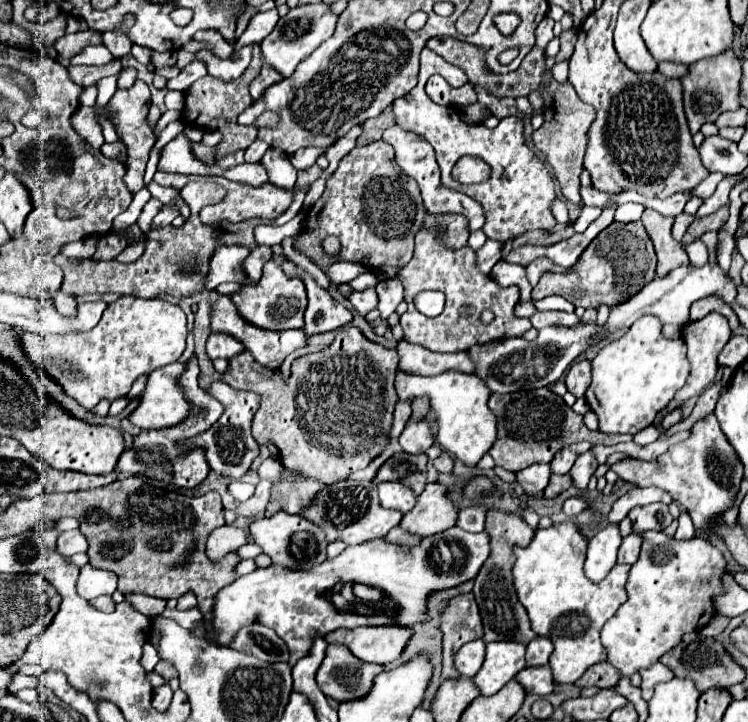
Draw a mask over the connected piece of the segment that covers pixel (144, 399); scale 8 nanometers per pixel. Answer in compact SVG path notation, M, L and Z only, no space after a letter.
M175 361L149 375L137 407L129 413L129 421L133 425L139 429L159 429L159 407L163 419L161 427L167 427L167 421L179 421L179 417L189 416L192 406L185 397L185 391L179 387L185 367L187 363Z

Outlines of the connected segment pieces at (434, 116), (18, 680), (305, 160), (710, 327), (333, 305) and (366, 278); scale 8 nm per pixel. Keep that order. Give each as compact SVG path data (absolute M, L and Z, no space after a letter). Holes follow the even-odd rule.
M425 47L421 51L421 69L419 69L417 85L405 97L399 97L393 101L393 113L395 113L397 125L405 131L417 133L419 137L423 137L433 145L437 163L441 167L441 181L445 187L461 191L485 207L485 217L487 217L485 235L489 239L507 243L533 229L551 231L557 225L557 219L551 213L551 205L555 201L553 179L549 177L549 171L545 169L545 165L525 145L521 119L505 117L501 119L497 129L487 129L483 123L471 125L463 121L461 111L457 107L437 105L425 93L425 83L435 73L439 73L451 87L461 87L467 83L467 75L459 67L447 63L443 57L439 57L437 53ZM463 155L475 155L487 161L493 169L491 179L487 183L477 183L477 185L461 185L459 181L455 181L451 177L451 169L455 161Z
M16 673L14 674L11 685L9 686L9 691L10 693L15 694L23 688L35 689L36 687L39 687L39 683L41 683L41 681L39 681L37 677L24 676L20 675L20 673Z
M307 147L307 149L299 149L299 151L295 151L289 159L291 159L291 163L293 163L295 169L309 169L309 167L317 161L317 157L319 157L321 153L325 153L325 149Z
M709 313L707 317L699 319L699 321L689 321L685 323L685 327L681 329L681 339L685 341L687 345L687 359L691 363L691 373L687 377L687 383L675 393L673 401L659 413L657 421L661 423L661 419L665 415L669 415L675 407L679 407L683 401L695 397L695 395L701 395L715 379L717 379L717 371L719 371L719 365L717 365L717 355L723 351L723 347L727 345L727 341L731 339L731 331L729 331L729 325L727 325L727 317L723 317L721 313Z
M288 260L283 266L283 271L289 277L299 277L305 287L307 287L307 311L305 311L305 325L303 325L303 333L307 337L317 335L317 333L327 333L333 329L339 329L343 325L347 325L353 315L351 311L347 311L337 299L333 299L323 287L319 287L301 267L297 267L295 263Z
M367 271L351 280L349 284L356 291L363 291L367 288L375 288L378 284L378 280L371 271Z

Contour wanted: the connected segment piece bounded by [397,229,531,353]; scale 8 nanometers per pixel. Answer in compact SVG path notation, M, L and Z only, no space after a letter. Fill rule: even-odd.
M421 229L415 235L415 250L411 261L399 270L397 277L401 278L404 287L404 300L409 303L409 309L401 315L403 339L423 345L425 349L437 353L455 353L467 351L471 345L487 343L491 339L501 337L521 337L531 329L529 319L517 319L513 315L513 307L519 301L519 287L499 287L489 275L475 271L475 253L465 246L459 251L451 251L439 245L437 239L439 229ZM421 291L443 291L447 295L445 309L437 317L427 317L417 311L413 299ZM483 309L491 309L495 313L493 323L483 325L479 321L479 313Z

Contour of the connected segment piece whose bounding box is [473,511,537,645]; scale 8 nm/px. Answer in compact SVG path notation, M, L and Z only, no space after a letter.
M489 511L487 521L485 521L485 531L491 537L491 553L489 559L483 563L481 571L475 577L475 599L479 603L481 619L483 619L483 639L485 643L489 641L515 641L527 645L533 641L537 635L531 629L527 611L515 597L513 581L511 581L511 545L529 545L533 537L533 529L517 515L513 513L503 513L503 511Z

